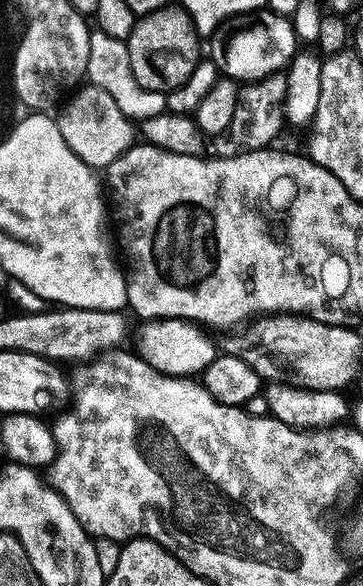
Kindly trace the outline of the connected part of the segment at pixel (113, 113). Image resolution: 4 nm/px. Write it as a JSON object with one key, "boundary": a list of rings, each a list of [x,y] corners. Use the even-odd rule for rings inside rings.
{"boundary":[[[87,83],[80,86],[69,98],[69,103],[64,107],[61,115],[57,117],[60,133],[63,135],[64,142],[92,169],[105,169],[119,155],[129,148],[132,148],[134,140],[130,139],[129,131],[134,127],[132,120],[127,118],[119,110],[118,104],[107,91],[103,91],[99,86]]]}

